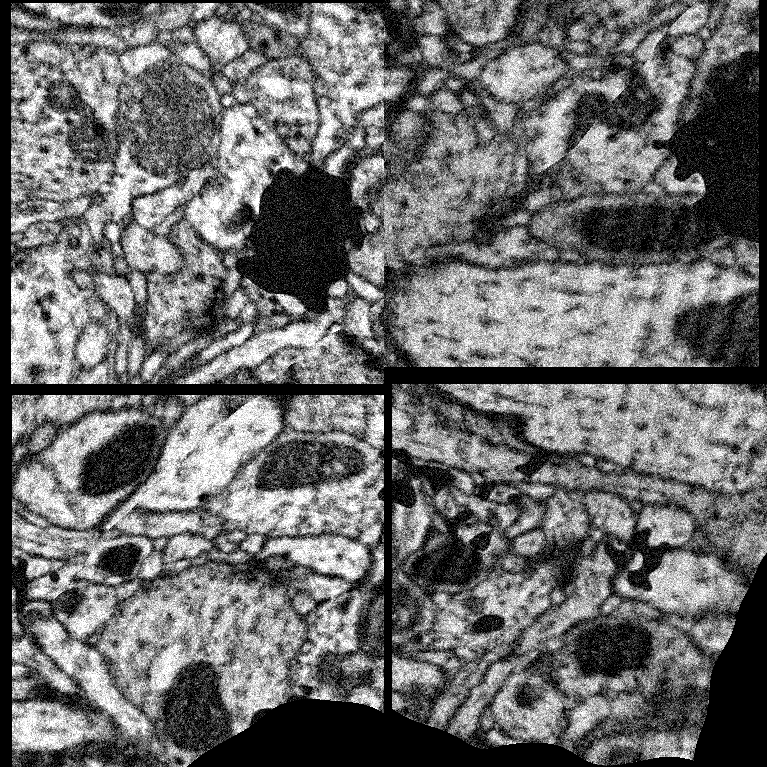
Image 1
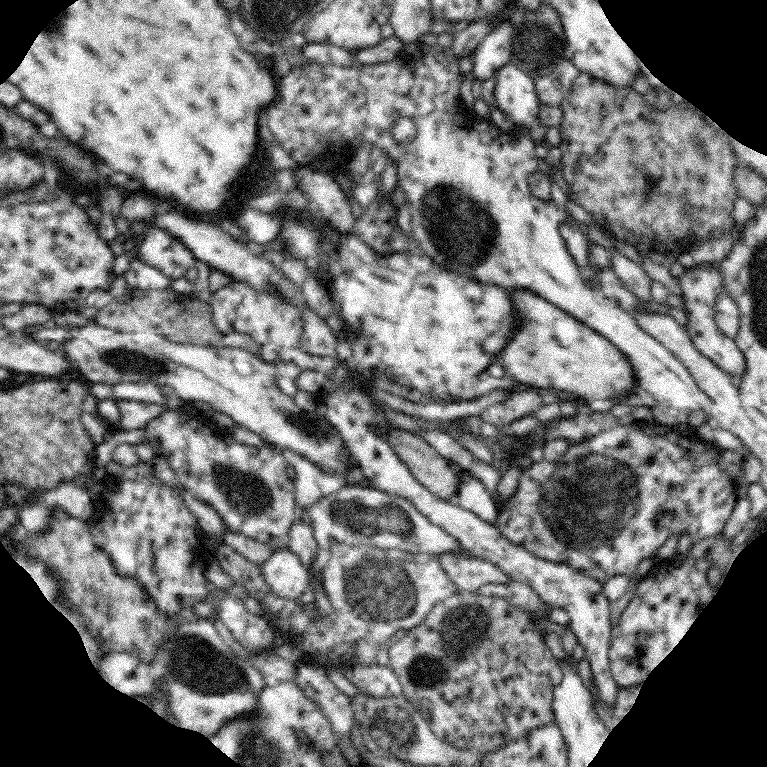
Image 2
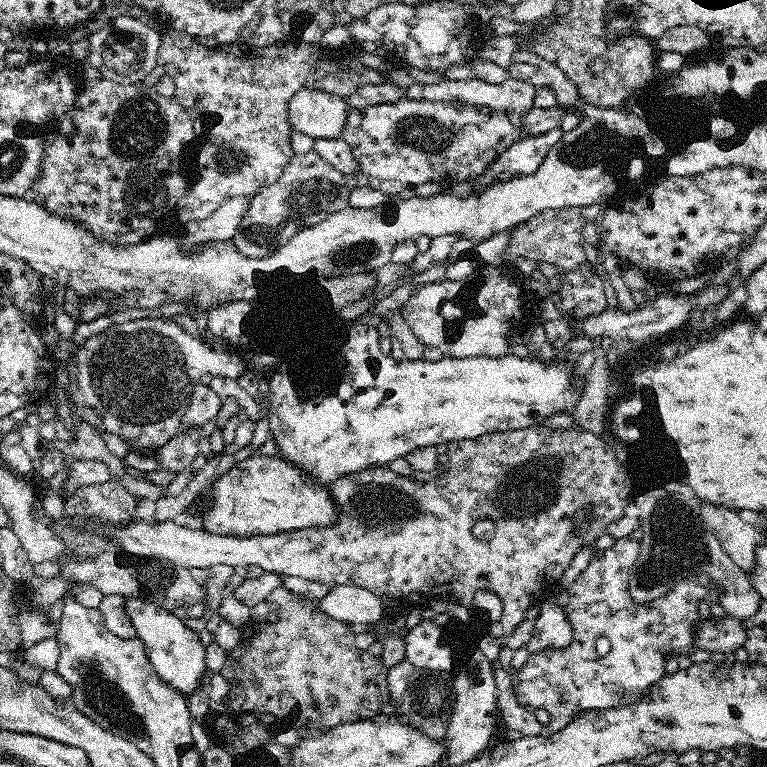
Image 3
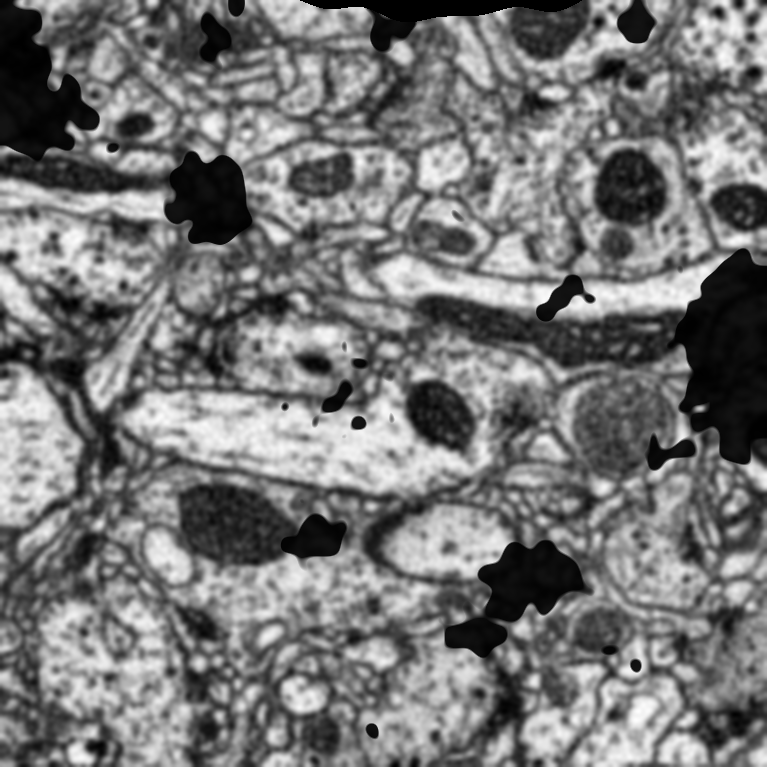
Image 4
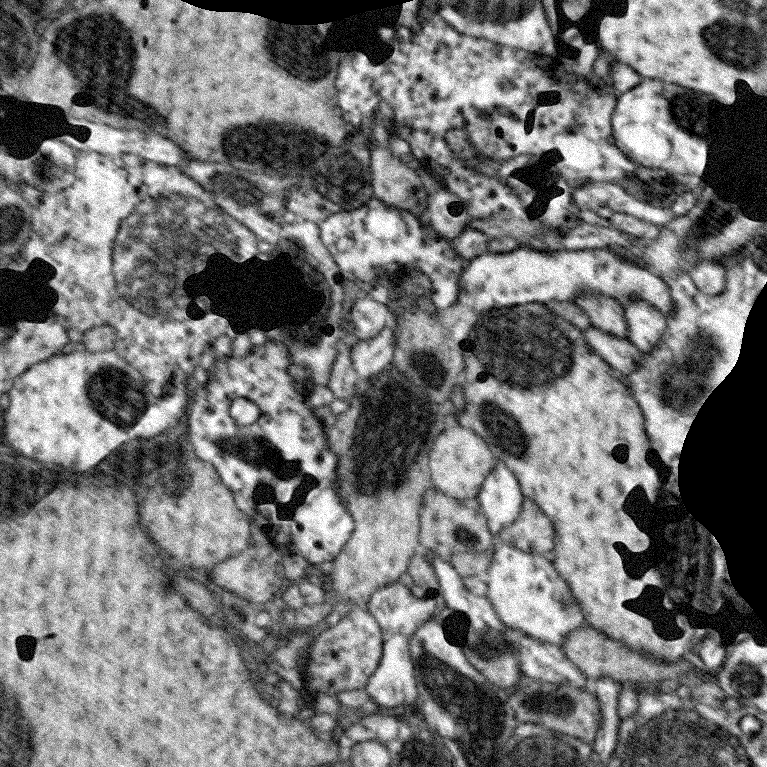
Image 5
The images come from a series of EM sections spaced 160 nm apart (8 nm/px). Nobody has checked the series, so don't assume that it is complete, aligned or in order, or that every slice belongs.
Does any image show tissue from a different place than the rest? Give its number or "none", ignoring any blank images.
5

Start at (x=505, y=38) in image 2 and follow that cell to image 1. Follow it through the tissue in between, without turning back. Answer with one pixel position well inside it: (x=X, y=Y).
(x=412, y=517)

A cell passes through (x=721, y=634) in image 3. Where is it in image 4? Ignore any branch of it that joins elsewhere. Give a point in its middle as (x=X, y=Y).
(x=7, y=680)

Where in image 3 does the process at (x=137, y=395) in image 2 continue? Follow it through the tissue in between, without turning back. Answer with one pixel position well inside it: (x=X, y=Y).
(x=522, y=159)

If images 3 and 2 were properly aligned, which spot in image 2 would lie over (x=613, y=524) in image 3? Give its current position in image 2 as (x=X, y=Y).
(x=306, y=48)

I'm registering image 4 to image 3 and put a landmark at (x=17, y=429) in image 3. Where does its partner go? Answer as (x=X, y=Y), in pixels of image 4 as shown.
(x=745, y=480)

